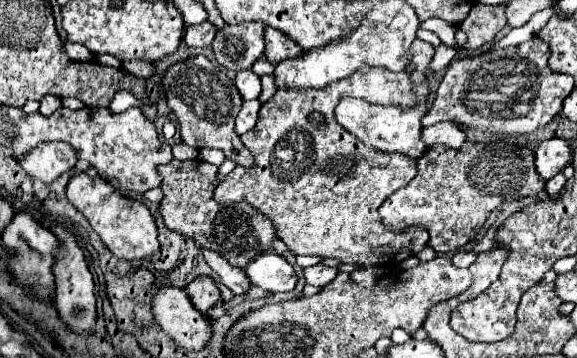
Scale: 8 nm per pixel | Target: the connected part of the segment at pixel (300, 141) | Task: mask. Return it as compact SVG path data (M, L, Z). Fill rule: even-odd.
M366 65L366 69L356 69L348 78L347 82L342 79L324 89L278 89L258 111L254 129L242 135L242 143L254 155L256 167L236 167L228 173L218 183L214 199L218 203L250 203L274 223L278 237L298 255L336 257L342 263L356 263L360 267L374 263L396 265L422 251L428 233L422 227L410 227L410 231L398 233L390 231L382 223L378 207L416 177L416 167L406 157L380 153L352 137L334 119L334 109L344 97L366 99L376 105L398 105L401 109L413 108L416 97L406 73ZM368 73L380 75L370 77L367 83ZM380 85L382 91L376 89ZM314 111L322 113L326 123L314 125L308 119Z

